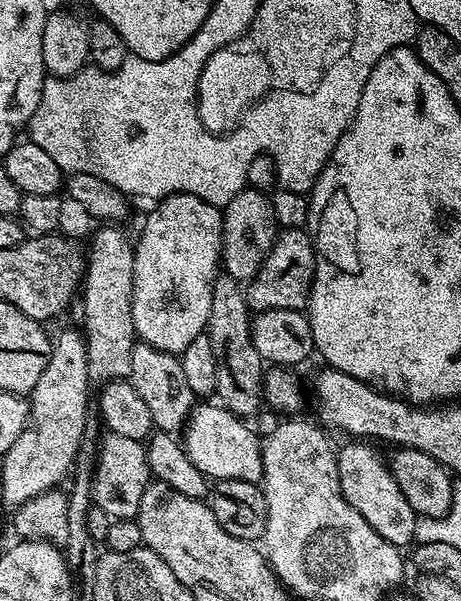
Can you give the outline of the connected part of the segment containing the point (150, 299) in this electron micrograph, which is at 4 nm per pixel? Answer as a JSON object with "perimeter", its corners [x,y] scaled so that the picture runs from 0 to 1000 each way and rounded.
{"perimeter":[[[360,324],[330,344],[336,346],[321,354],[302,384],[302,399],[295,396],[289,404],[289,541],[308,569],[332,574],[332,581],[390,592],[419,569],[419,561],[443,556],[449,547],[462,468],[479,456],[484,353],[473,344],[427,341],[419,324]]]}

